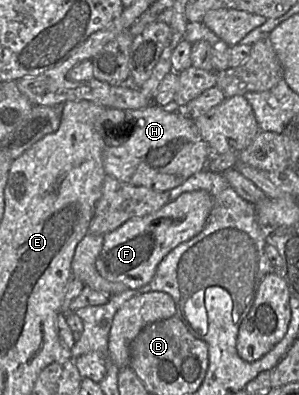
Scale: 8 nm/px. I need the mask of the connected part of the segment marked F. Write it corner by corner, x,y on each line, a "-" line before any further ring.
196,190
181,194
156,212
128,220
103,236
102,249
95,263
97,271
106,280
122,283
131,290
147,285
159,263
171,250
203,230
212,206
210,193

